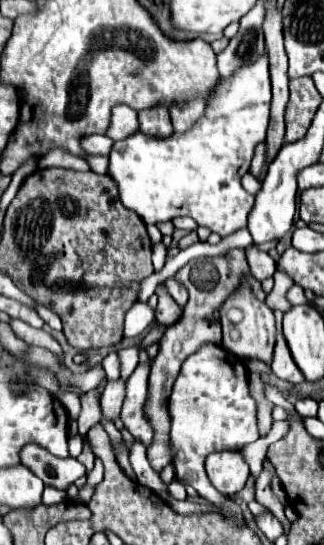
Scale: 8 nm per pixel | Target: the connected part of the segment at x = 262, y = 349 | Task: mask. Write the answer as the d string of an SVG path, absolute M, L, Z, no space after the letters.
M241 279L241 285L219 307L219 313L221 313L221 325L223 325L221 345L237 357L259 359L265 365L269 365L273 359L273 347L275 347L275 315L263 301L255 299L247 279Z

